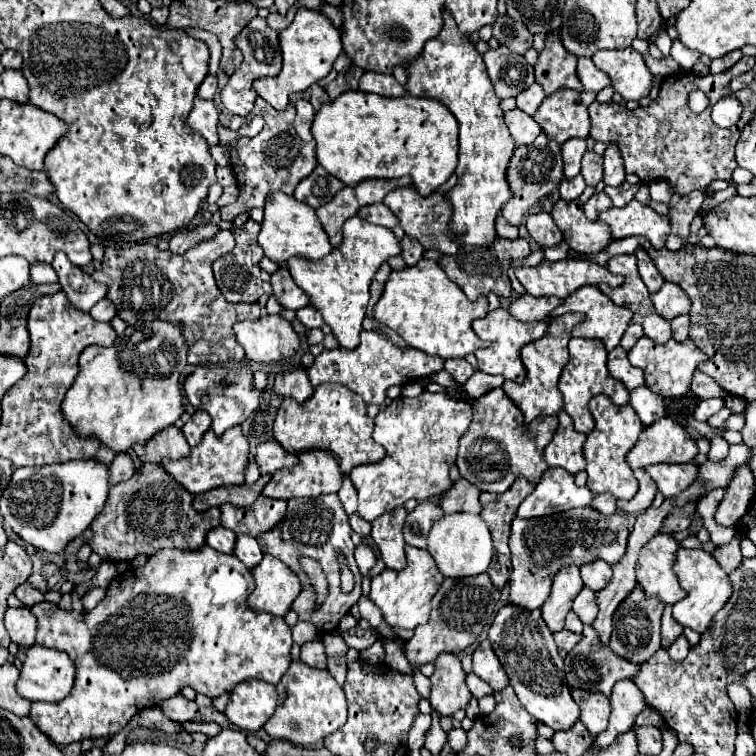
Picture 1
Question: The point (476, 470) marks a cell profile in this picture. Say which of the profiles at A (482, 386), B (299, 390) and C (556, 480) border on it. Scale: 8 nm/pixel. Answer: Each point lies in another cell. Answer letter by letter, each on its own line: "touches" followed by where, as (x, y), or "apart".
A: touches (486, 393)
B: apart
C: touches (542, 475)

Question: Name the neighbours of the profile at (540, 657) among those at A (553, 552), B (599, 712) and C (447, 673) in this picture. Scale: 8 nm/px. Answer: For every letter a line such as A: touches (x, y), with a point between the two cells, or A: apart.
A: touches (524, 607)
B: touches (575, 701)
C: apart

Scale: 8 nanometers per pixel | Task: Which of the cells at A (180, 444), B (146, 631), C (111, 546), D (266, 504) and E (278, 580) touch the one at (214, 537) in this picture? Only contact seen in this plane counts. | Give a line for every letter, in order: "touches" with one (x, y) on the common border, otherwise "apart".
A: apart
B: touches (217, 550)
C: touches (210, 531)
D: touches (229, 529)
E: apart

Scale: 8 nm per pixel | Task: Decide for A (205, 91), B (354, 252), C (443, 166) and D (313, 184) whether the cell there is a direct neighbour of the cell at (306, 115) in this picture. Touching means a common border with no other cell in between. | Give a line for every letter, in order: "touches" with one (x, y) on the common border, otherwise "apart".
A: apart
B: apart
C: touches (311, 126)
D: apart

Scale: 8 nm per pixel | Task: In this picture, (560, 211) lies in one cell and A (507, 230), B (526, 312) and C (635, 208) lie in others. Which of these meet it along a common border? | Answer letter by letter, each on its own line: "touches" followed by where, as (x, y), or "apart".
A: apart
B: apart
C: touches (608, 226)

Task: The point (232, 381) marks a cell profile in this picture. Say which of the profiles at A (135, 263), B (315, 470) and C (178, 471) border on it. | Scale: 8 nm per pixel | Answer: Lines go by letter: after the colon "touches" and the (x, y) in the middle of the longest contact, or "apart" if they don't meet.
A: touches (215, 366)
B: apart
C: touches (224, 431)

